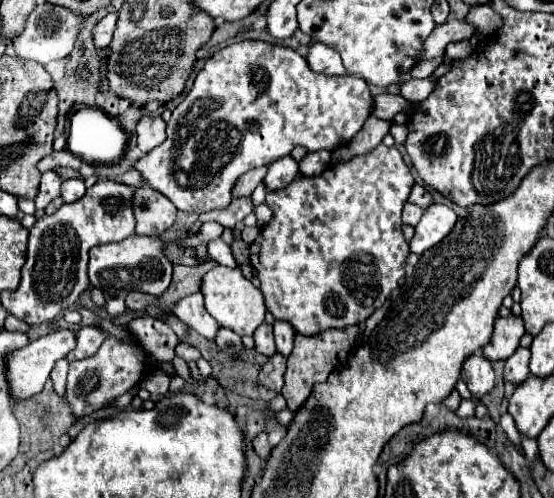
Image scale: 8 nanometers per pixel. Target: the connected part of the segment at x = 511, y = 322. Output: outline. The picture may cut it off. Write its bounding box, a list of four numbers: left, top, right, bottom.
[483,315,525,361]

